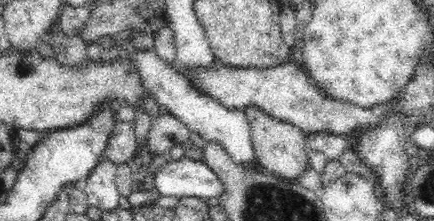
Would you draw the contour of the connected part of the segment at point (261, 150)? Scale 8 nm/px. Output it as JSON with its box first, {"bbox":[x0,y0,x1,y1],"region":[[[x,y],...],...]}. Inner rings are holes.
{"bbox":[244,107,310,181],"region":[[[247,107],[244,113],[250,123],[255,161],[259,170],[282,179],[296,181],[296,177],[300,177],[308,169],[308,159],[310,159],[306,150],[307,137],[304,136],[304,132],[286,121],[268,116],[258,110],[258,107]]]}

